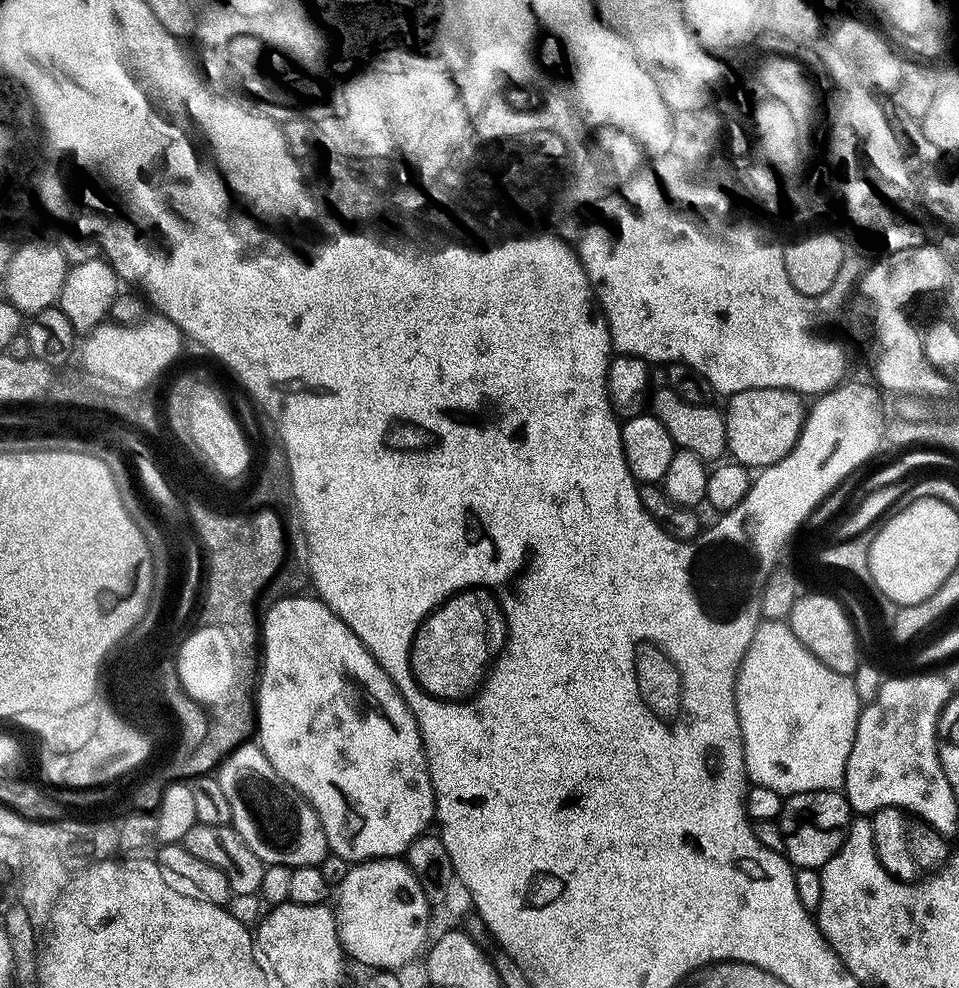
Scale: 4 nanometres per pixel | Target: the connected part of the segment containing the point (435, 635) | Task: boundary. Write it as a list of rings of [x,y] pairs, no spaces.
[[[465,590],[448,597],[444,603],[432,609],[432,613],[420,623],[420,628],[412,639],[412,649],[408,651],[408,661],[423,692],[436,700],[459,702],[471,697],[484,683],[485,675],[494,657],[503,648],[505,639],[504,613],[496,603],[495,596],[487,590]]]

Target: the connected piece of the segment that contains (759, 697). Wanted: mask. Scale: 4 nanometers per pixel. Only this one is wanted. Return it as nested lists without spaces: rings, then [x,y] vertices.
[[[767,619],[757,623],[735,682],[745,777],[751,785],[768,788],[781,796],[841,789],[861,707],[852,677],[838,674],[810,654],[785,621]]]

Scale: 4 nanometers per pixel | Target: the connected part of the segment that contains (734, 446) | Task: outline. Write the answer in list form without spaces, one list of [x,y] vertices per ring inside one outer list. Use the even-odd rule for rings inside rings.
[[[744,386],[738,394],[727,397],[726,404],[728,408],[723,409],[723,414],[727,455],[748,470],[768,468],[779,462],[796,444],[806,415],[805,401],[797,393],[781,388]]]

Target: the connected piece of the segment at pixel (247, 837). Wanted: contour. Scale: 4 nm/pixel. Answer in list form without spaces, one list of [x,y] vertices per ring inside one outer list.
[[[245,742],[233,752],[229,752],[228,757],[220,763],[218,779],[222,793],[226,794],[229,803],[231,827],[235,828],[236,833],[246,842],[246,846],[250,846],[250,850],[254,850],[254,854],[258,854],[258,858],[263,860],[265,865],[283,864],[289,869],[294,869],[298,866],[320,866],[325,863],[323,860],[330,856],[330,849],[320,819],[317,818],[315,810],[308,805],[308,801],[302,800],[281,778],[278,770],[270,766],[270,758],[266,758],[259,743]]]

